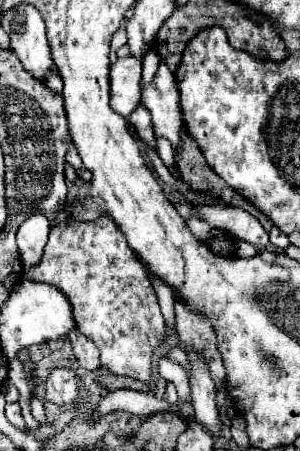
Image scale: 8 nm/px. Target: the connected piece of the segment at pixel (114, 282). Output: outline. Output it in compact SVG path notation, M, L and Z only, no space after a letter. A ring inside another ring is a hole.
M106 213L92 222L84 223L70 217L52 225L42 261L30 265L30 269L24 267L24 275L32 281L58 287L70 299L74 321L78 329L96 343L102 367L108 367L114 375L140 381L150 379L152 351L160 343L166 323L148 279L148 271L128 247L124 233Z

